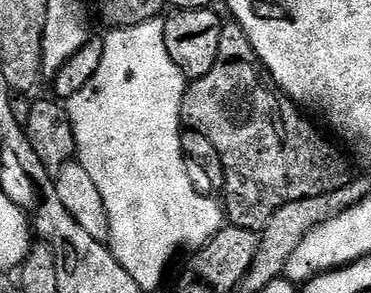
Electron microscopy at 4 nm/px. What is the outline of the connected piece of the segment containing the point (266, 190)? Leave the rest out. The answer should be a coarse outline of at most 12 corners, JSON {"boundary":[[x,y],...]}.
{"boundary":[[225,22],[180,117],[220,154],[226,215],[282,205],[354,177]]}

